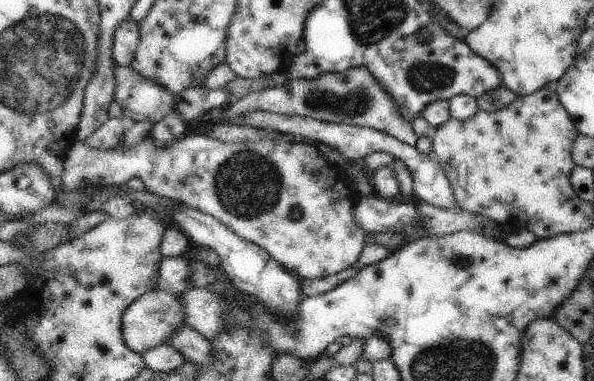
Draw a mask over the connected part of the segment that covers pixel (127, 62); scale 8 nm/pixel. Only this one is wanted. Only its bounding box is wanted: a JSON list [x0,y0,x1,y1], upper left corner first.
[113,21,140,67]

